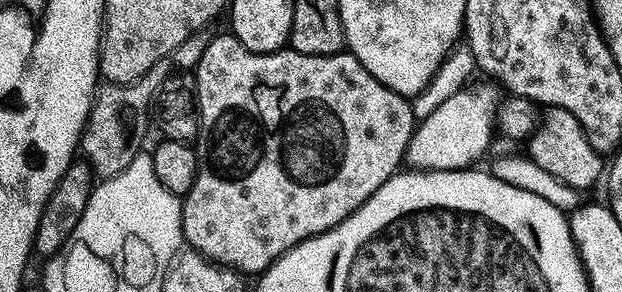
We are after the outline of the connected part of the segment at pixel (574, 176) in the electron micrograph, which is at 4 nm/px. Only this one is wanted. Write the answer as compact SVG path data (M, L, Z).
M545 107L542 119L526 141L526 147L528 147L526 156L530 160L571 188L577 190L592 188L599 180L601 183L605 175L605 157L590 146L584 127L580 125L578 118L574 118L574 114L570 114L570 110Z

